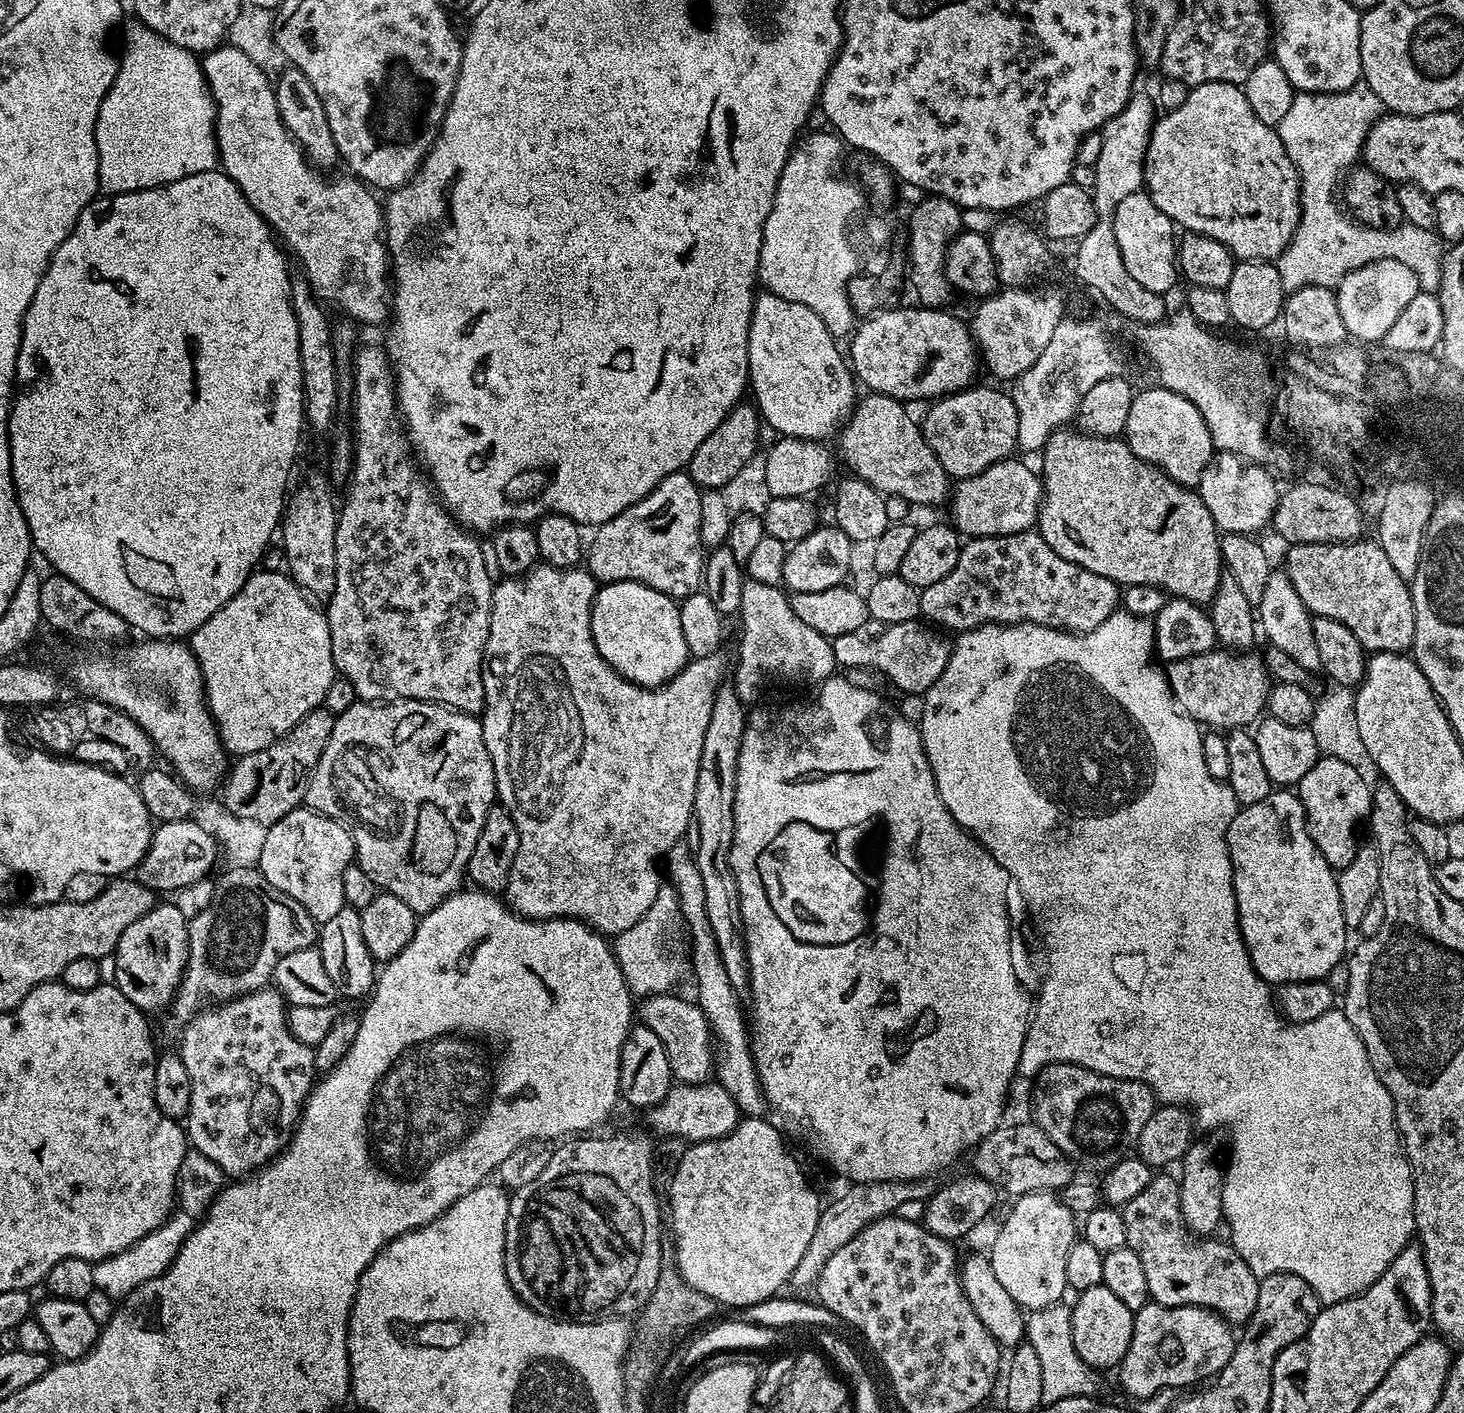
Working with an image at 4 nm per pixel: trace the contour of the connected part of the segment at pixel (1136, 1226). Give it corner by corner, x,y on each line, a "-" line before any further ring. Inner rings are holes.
1164,1174
1153,1175
1150,1186
1122,1208
1126,1246
1142,1262
1149,1297
1167,1308
1209,1308
1230,1326
1247,1324
1258,1303
1261,1277
1253,1274
1231,1243
1223,1244
1217,1238
1197,1238
1189,1232
1180,1209
1177,1177
1160,1175

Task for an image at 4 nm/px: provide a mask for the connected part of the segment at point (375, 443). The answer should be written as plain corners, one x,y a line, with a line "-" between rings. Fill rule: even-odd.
361,347
351,361
352,368
352,428
354,433
354,451
352,453
352,472
343,489
344,504
339,505
336,517
336,577
334,594
327,597
326,615
330,630
330,646
337,673
354,686
357,697
364,702
395,702
397,700
426,700
434,704
443,704
458,712
467,712
479,717
484,711
484,687
482,686
482,658
486,638
490,634
490,614
492,613
492,589
494,579
488,573
489,561
486,552
480,549
475,535
463,524
453,518
444,506
429,477
418,467
410,451
403,419
398,411
398,388
394,375
394,365
383,347

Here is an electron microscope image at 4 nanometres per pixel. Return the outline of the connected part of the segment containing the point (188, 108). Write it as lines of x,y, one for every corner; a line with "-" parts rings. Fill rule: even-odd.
139,22
125,23
124,53
119,53
120,68
98,110
99,191
109,196
162,188
187,176
213,171
218,164
216,150
216,102
204,79
201,61
182,46
162,38

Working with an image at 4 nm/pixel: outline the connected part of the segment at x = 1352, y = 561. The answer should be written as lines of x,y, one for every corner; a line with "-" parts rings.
1361,538
1342,544
1293,544
1287,551
1290,582
1313,616
1342,622
1369,653
1404,654
1411,649
1416,629
1412,589
1409,581
1398,578
1379,542

